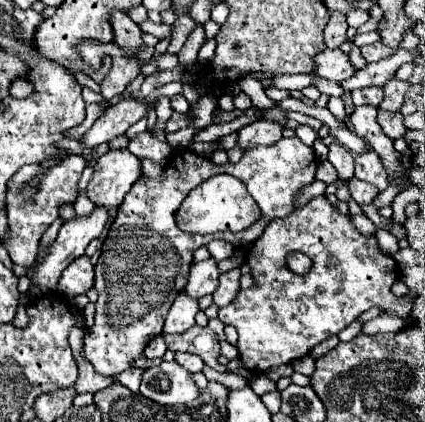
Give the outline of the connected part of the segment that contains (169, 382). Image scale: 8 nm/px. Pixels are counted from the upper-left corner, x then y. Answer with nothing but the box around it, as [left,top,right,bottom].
[140,361,200,403]

